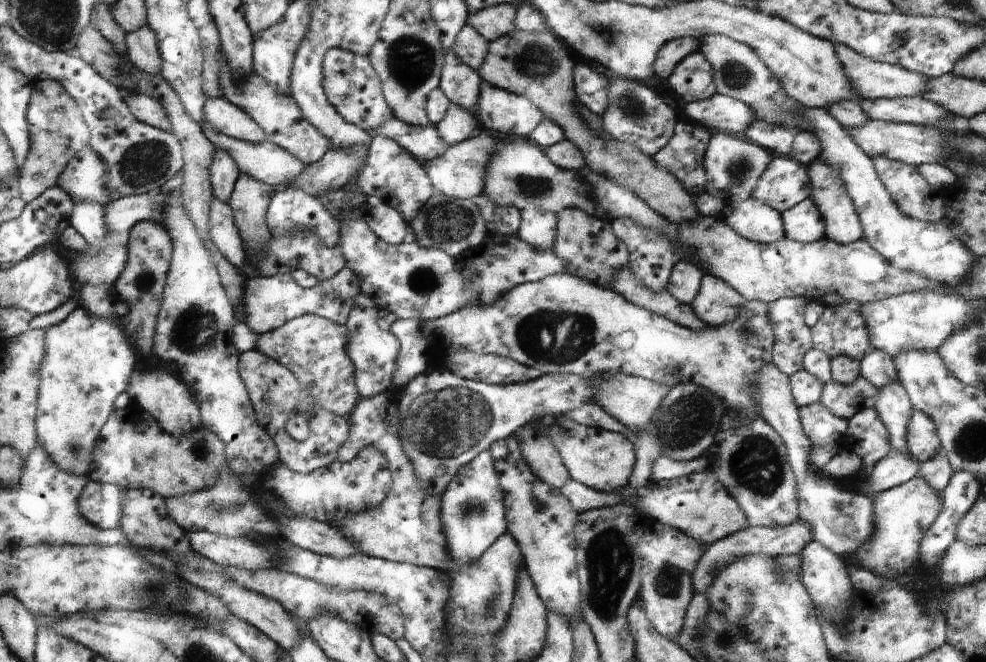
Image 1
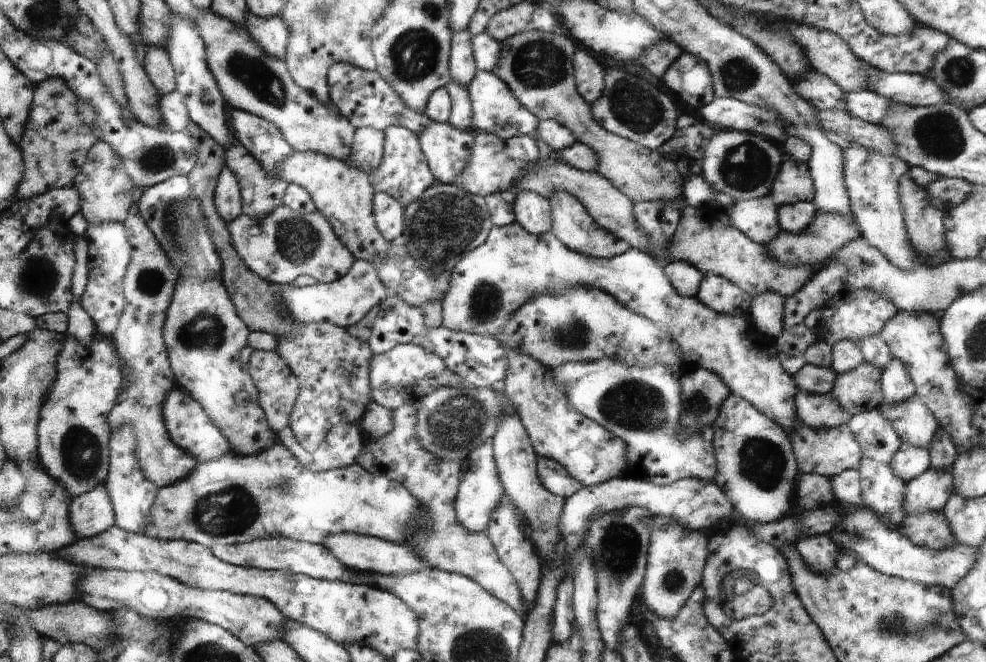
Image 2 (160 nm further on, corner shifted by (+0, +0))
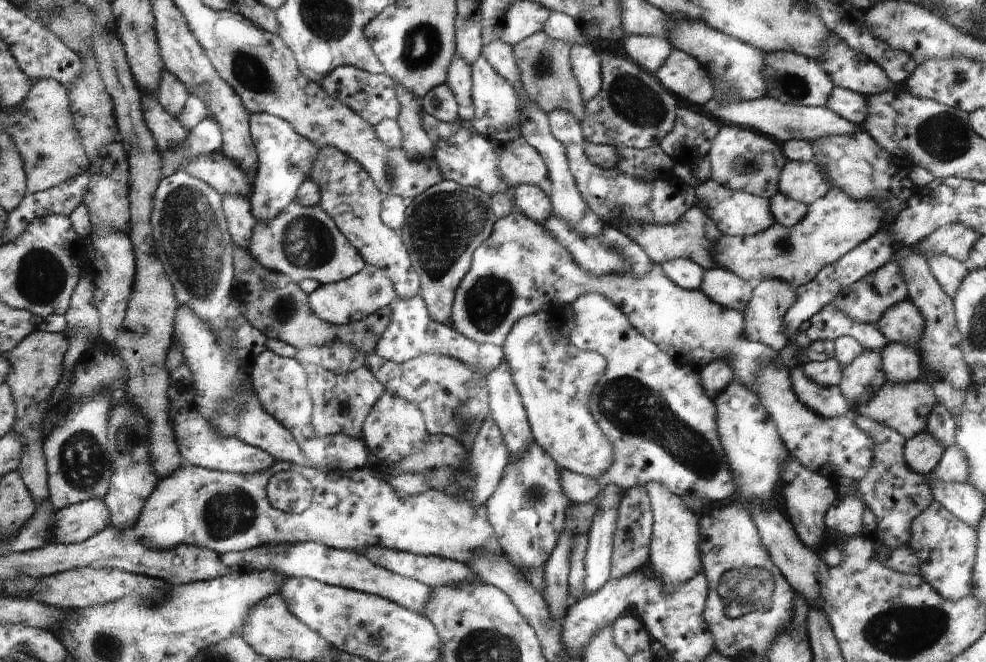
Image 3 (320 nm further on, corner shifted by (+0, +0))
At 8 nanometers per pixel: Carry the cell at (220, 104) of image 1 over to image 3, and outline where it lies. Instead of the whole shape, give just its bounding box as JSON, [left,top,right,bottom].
[250,113,318,222]

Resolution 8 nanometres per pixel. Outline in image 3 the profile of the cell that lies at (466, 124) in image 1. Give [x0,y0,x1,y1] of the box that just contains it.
[446,58,474,125]

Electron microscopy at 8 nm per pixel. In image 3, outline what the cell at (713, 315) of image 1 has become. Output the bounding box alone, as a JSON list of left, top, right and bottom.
[700,267,754,313]

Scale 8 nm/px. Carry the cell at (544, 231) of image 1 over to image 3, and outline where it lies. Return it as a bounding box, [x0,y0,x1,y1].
[513,184,553,225]

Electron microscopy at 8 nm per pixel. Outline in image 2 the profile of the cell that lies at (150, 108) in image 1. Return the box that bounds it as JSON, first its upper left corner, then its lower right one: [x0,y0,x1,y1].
[160,91,192,131]

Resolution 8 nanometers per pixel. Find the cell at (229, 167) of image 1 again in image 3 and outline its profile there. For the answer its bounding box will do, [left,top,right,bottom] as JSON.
[222,196,257,248]

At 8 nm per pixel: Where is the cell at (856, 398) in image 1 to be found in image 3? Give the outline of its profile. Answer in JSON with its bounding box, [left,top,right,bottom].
[838,349,885,411]

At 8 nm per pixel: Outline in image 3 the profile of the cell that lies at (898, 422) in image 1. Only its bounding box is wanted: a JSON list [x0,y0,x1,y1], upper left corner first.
[879,343,924,384]

